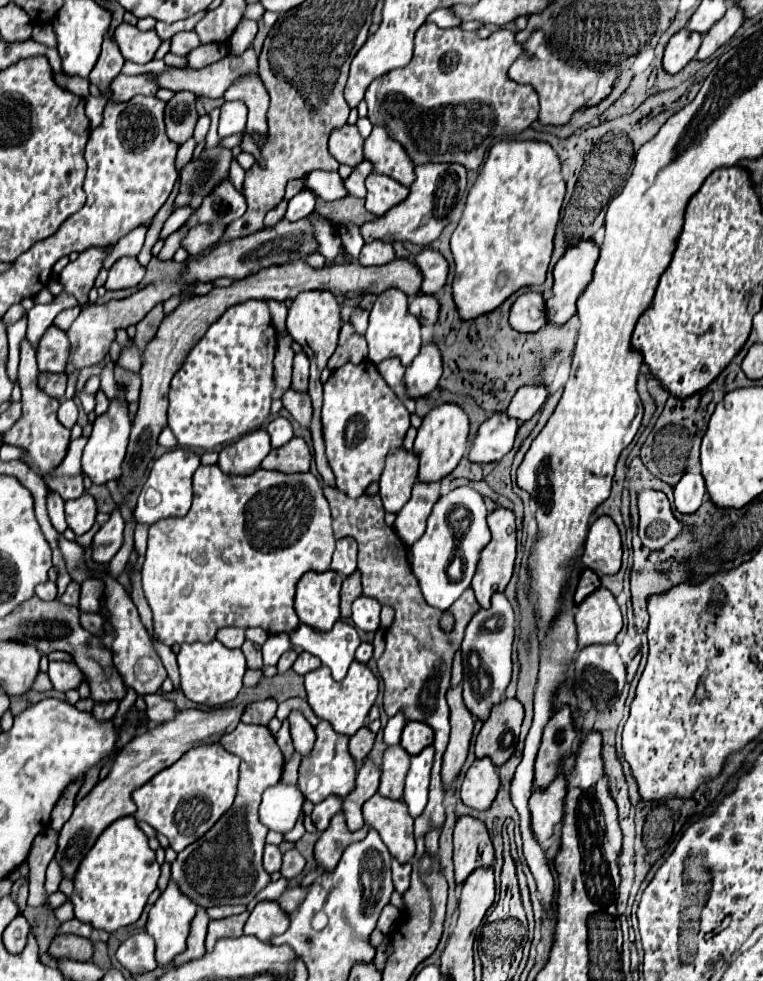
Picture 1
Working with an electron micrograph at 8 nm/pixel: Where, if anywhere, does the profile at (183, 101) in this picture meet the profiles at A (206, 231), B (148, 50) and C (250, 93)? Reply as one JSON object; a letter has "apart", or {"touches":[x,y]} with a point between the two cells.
{"A":"apart","B":"apart","C":"apart"}

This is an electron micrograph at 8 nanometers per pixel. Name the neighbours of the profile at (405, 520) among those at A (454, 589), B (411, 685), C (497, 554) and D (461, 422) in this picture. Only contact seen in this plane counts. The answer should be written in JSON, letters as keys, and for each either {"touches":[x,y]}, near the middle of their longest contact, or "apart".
{"A":{"touches":[426,521]},"B":{"touches":[399,537]},"C":"apart","D":{"touches":[428,482]}}

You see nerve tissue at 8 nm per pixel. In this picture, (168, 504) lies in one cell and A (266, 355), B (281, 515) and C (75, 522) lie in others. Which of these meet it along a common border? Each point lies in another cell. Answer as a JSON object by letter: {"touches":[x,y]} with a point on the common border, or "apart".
{"A":{"touches":[185,447]},"B":{"touches":[190,503]},"C":"apart"}

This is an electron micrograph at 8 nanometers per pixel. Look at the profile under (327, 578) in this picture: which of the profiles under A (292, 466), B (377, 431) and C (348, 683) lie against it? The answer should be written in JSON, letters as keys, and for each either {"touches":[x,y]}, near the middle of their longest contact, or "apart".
{"A":"apart","B":"apart","C":"apart"}

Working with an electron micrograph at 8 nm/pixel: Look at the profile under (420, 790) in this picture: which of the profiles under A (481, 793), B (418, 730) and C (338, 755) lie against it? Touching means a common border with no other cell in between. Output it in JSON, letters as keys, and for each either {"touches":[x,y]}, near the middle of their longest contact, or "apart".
{"A":"apart","B":{"touches":[422,750]},"C":"apart"}

